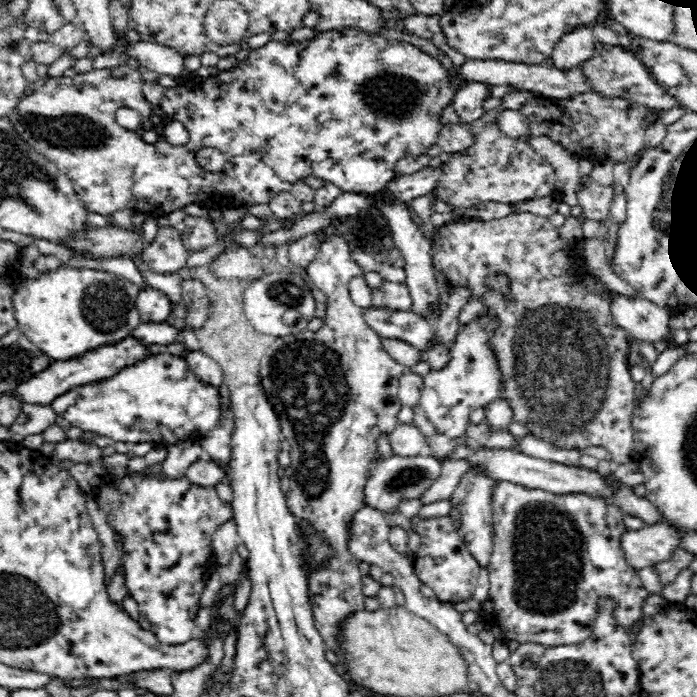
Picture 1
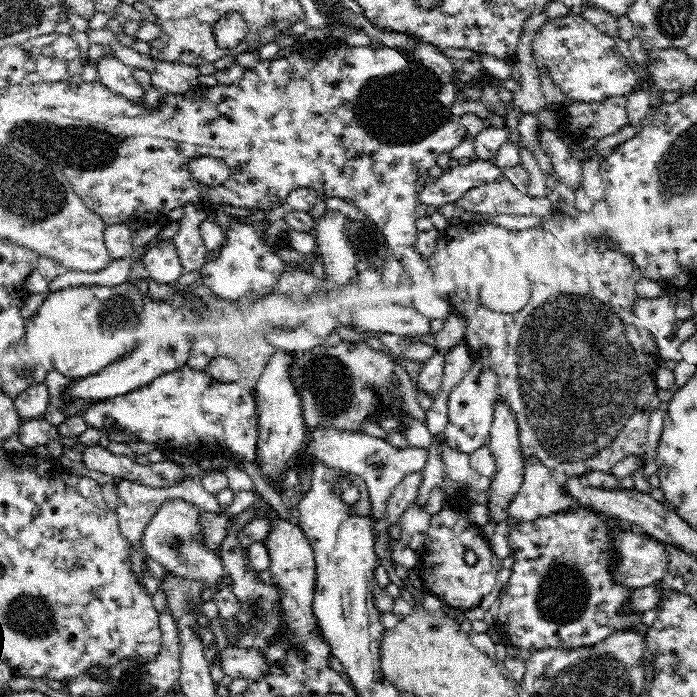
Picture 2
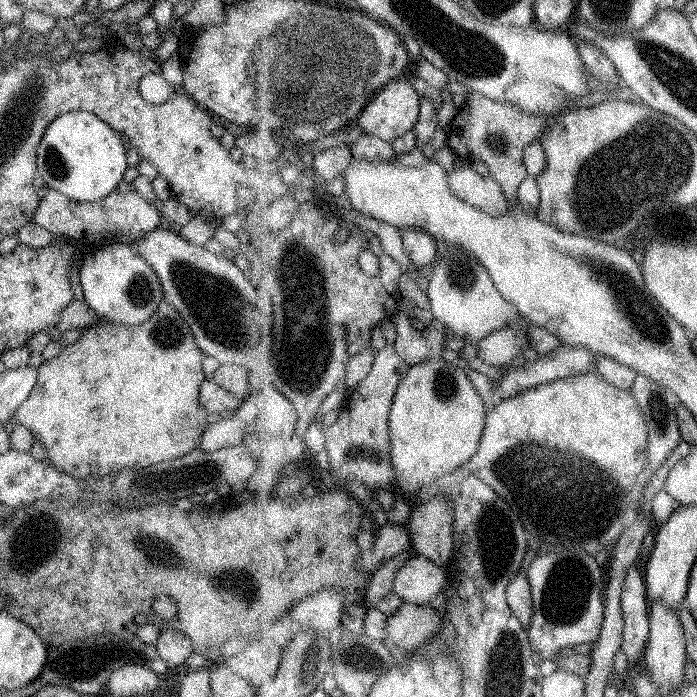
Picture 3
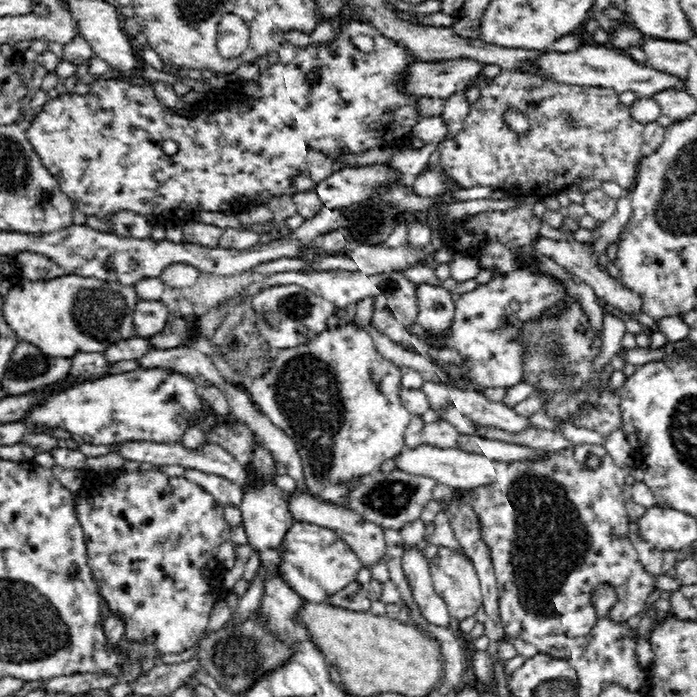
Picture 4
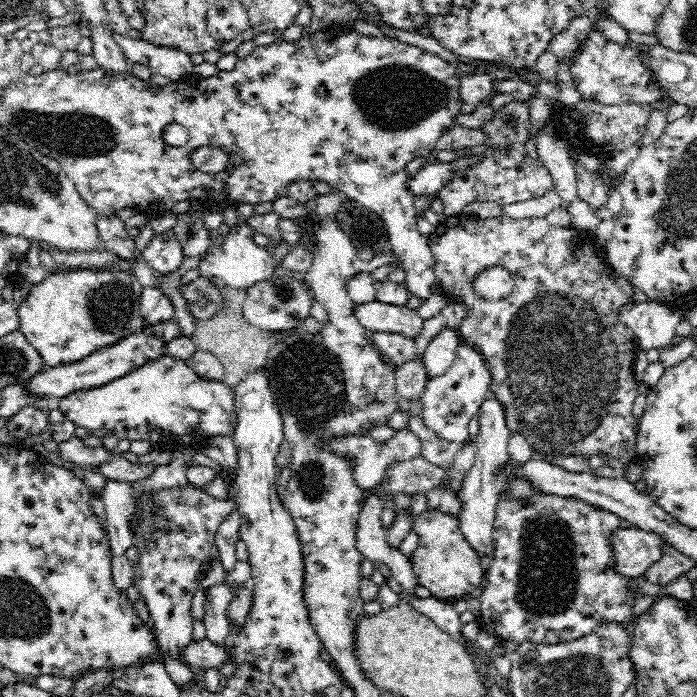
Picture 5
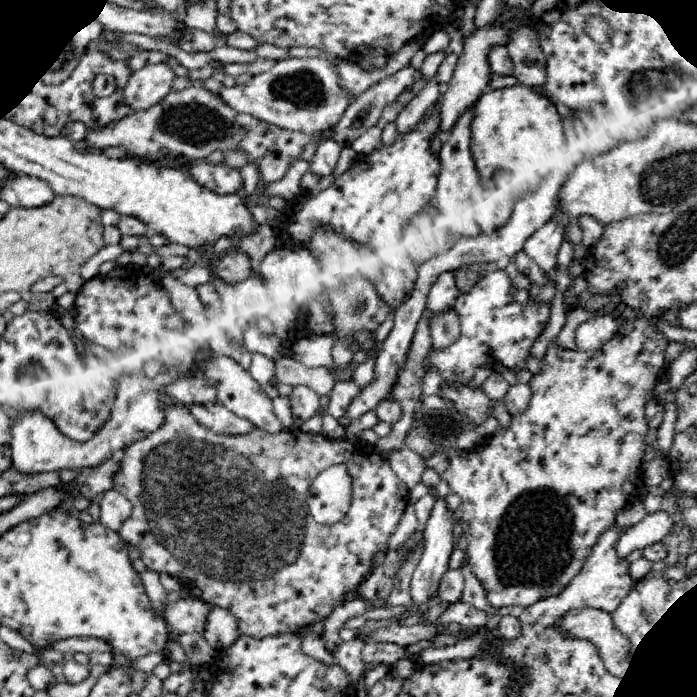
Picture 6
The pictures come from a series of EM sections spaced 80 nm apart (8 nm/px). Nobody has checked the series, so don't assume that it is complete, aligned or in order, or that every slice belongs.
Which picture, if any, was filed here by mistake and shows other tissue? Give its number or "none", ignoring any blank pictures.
3

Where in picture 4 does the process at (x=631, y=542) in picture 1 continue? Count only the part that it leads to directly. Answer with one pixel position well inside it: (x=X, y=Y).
(x=668, y=529)

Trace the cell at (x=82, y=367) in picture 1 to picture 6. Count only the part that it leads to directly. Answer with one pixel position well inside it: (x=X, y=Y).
(x=458, y=193)

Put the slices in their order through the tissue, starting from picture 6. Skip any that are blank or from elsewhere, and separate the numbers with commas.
6, 2, 5, 1, 4

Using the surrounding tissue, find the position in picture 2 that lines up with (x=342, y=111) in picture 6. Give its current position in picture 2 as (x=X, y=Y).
(x=167, y=493)

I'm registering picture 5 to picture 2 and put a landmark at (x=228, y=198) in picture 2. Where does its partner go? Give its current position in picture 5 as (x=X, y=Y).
(x=225, y=187)

